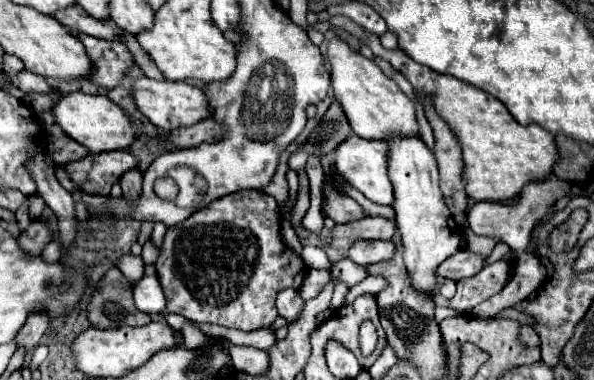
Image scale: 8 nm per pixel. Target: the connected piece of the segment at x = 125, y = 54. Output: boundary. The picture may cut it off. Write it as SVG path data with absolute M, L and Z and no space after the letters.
M74 33L86 47L86 53L92 63L92 73L90 81L94 85L112 89L120 85L124 71L130 67L134 61L132 53L126 49L122 41L106 41L106 39L94 39L90 35Z

